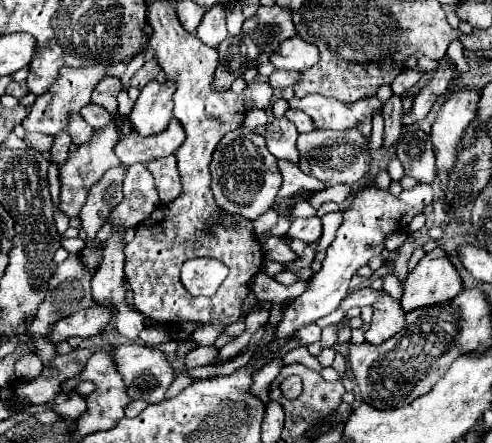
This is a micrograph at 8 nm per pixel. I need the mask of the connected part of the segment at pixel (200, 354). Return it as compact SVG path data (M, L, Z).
M213 345L211 347L197 347L185 357L185 369L199 367L199 365L209 365L217 357L217 353L219 353L219 349L213 347Z

